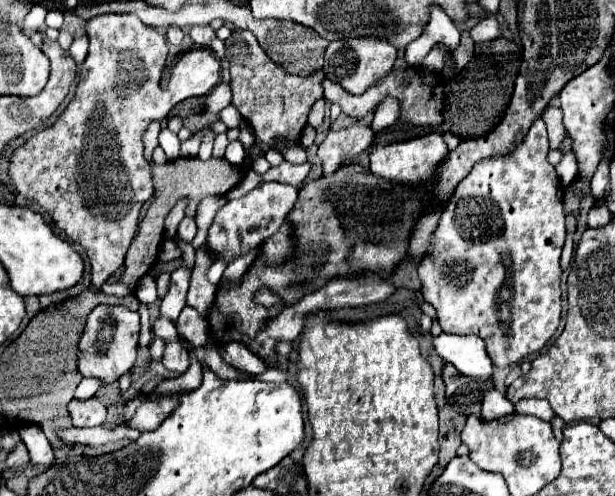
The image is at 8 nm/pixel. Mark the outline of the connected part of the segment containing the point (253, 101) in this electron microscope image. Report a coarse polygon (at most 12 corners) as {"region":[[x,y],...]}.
{"region":[[247,30],[225,42],[233,106],[299,144],[323,70],[287,74]]}

